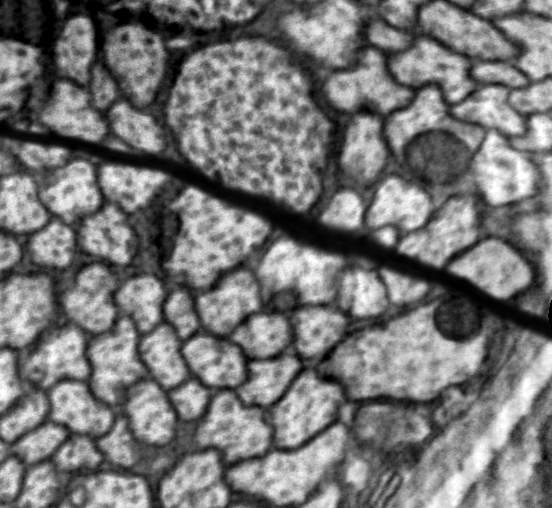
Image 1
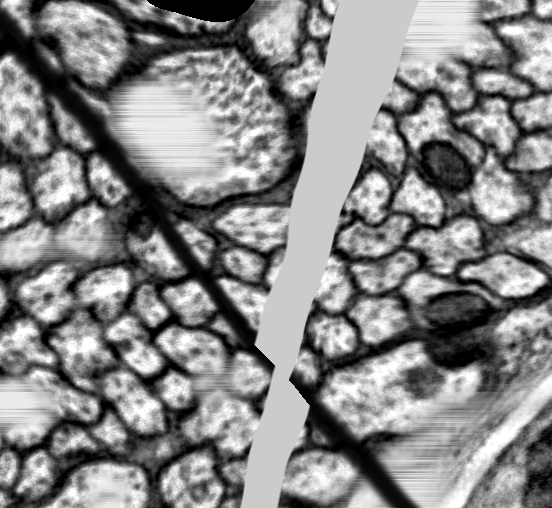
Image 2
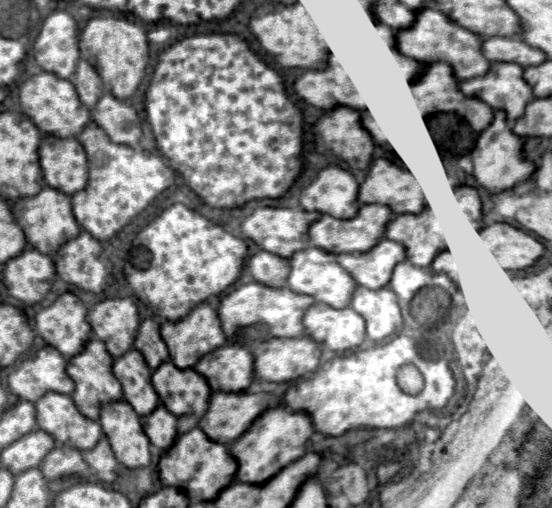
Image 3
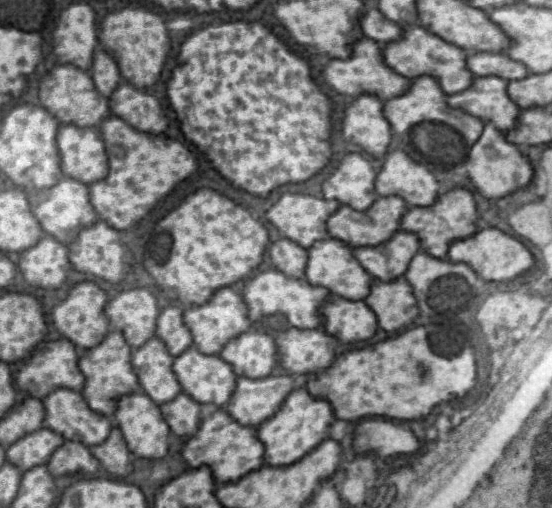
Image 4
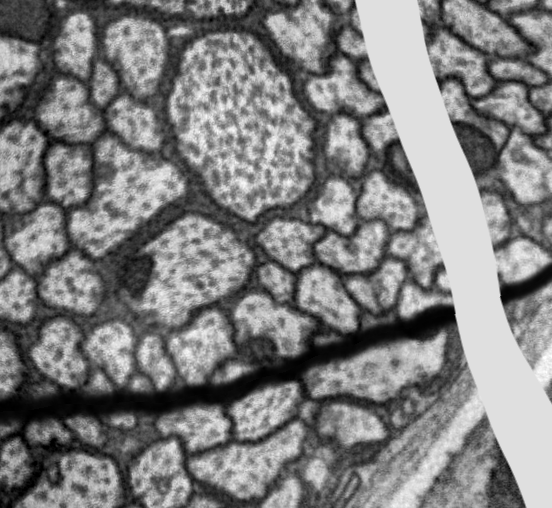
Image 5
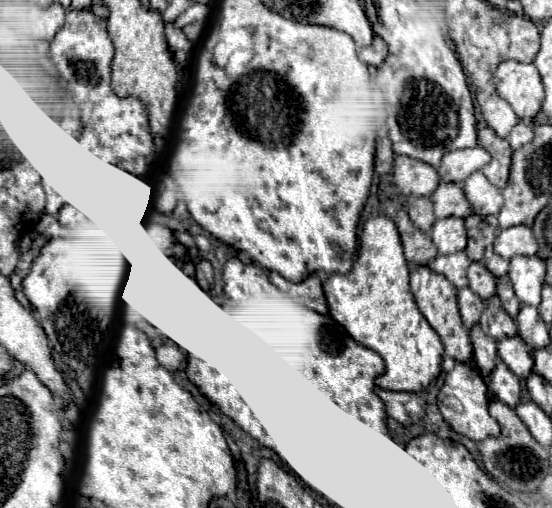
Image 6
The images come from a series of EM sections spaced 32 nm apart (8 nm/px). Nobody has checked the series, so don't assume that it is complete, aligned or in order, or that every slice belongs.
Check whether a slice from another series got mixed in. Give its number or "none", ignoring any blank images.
6

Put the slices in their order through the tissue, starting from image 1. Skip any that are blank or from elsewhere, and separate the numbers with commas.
1, 5, 4, 2, 3

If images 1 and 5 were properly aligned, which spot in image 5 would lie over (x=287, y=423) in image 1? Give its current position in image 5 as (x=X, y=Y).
(x=249, y=417)

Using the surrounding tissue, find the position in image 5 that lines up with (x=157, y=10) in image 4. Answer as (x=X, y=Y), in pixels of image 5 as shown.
(x=154, y=17)

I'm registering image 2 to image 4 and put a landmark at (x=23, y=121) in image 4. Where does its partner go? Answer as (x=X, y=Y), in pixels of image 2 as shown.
(x=11, y=71)

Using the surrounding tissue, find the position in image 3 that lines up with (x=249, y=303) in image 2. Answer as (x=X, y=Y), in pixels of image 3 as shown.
(x=277, y=307)

